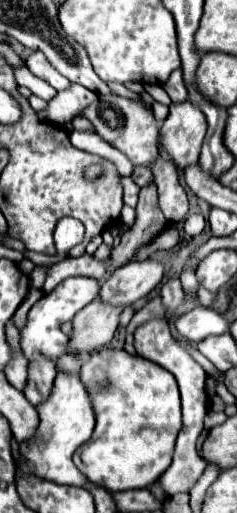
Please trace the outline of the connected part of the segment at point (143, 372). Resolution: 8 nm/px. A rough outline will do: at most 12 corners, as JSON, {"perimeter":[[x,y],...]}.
{"perimeter":[[102,348],[82,364],[96,428],[74,464],[146,488],[182,426],[176,378]]}

